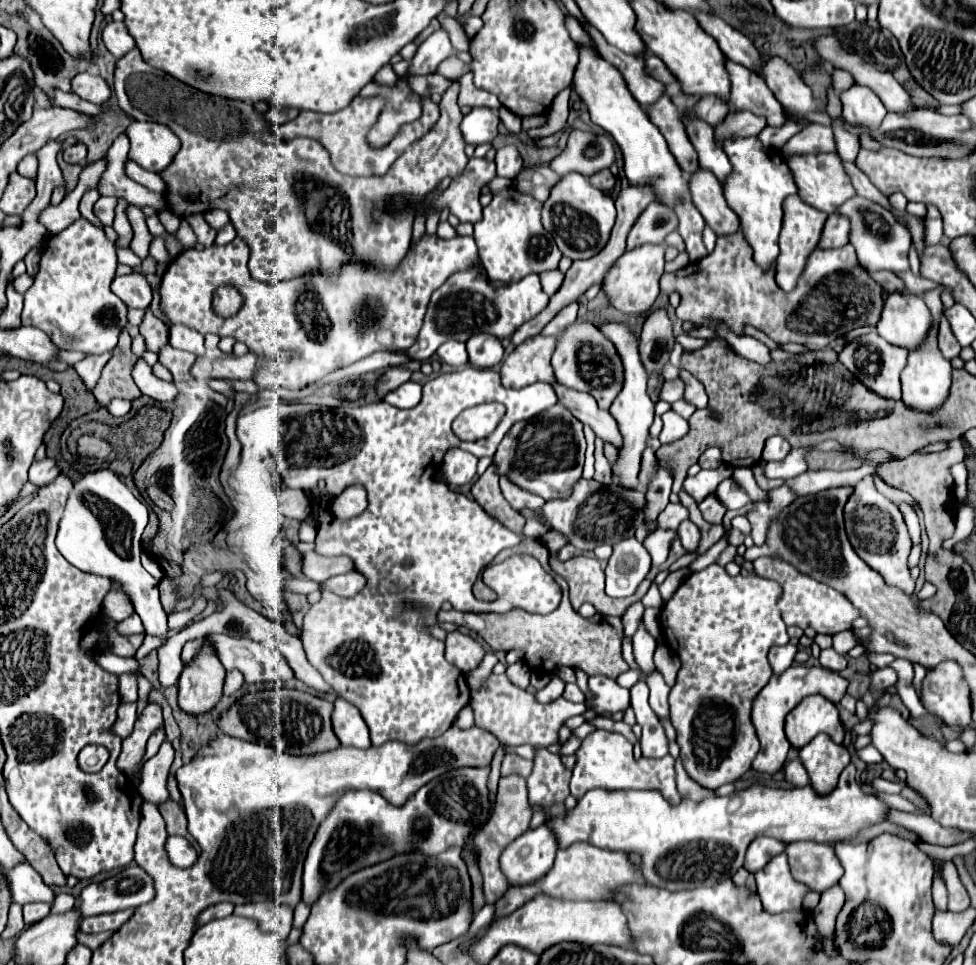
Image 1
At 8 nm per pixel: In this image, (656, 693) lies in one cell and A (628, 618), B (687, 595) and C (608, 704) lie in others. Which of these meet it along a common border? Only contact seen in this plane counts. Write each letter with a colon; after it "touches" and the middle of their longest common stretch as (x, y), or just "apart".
A: apart
B: touches (668, 703)
C: apart

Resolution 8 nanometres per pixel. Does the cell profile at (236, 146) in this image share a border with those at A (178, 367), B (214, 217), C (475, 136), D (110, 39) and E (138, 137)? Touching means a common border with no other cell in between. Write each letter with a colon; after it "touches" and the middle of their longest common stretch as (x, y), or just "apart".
A: apart
B: touches (219, 209)
C: touches (461, 131)
D: touches (126, 52)
E: touches (171, 130)

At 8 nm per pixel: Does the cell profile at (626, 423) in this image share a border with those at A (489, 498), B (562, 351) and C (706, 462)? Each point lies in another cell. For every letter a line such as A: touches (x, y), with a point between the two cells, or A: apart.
A: apart
B: touches (620, 359)
C: apart

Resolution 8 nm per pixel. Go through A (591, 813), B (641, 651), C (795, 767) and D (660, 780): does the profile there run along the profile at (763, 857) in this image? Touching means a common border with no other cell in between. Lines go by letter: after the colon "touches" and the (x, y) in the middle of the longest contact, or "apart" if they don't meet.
A: touches (756, 838)
B: apart
C: apart
D: apart

